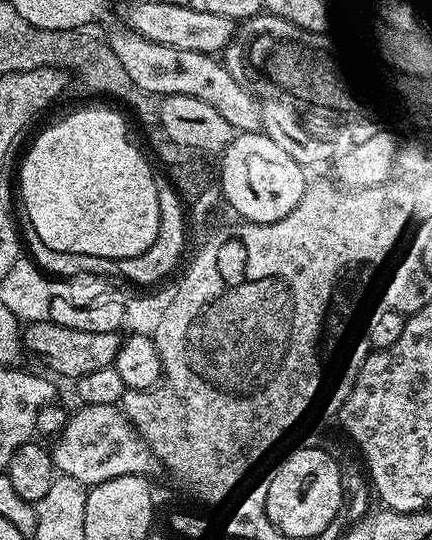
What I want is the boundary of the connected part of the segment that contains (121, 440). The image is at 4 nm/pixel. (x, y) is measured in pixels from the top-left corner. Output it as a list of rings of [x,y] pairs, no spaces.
[[[81,405],[79,409],[77,414],[69,413],[68,422],[58,431],[57,442],[50,446],[53,467],[60,474],[78,480],[85,488],[112,480],[114,476],[151,475],[154,467],[151,448],[116,406]]]

